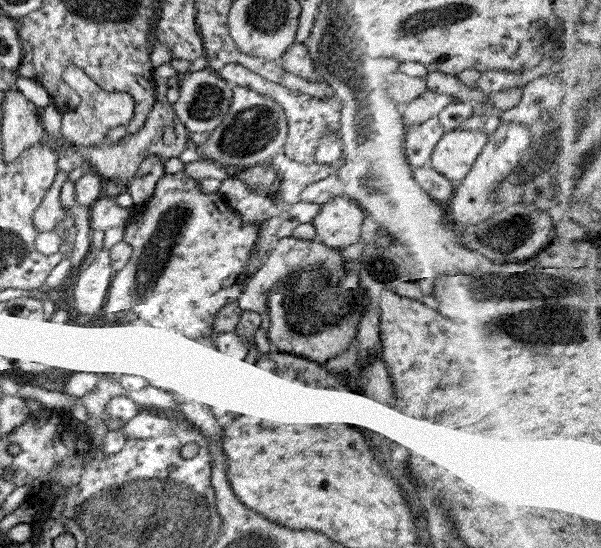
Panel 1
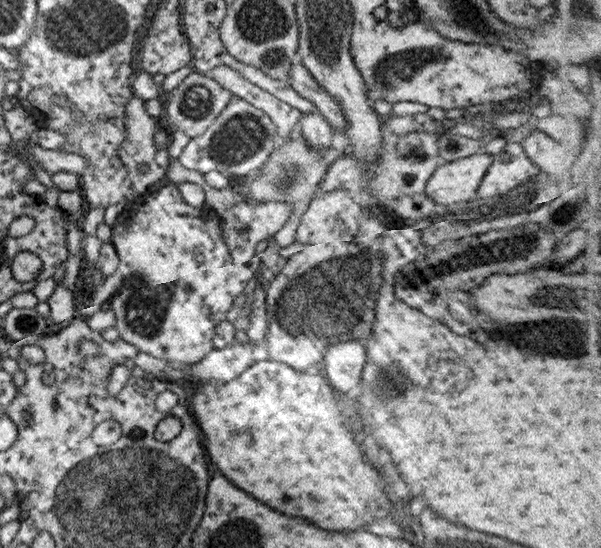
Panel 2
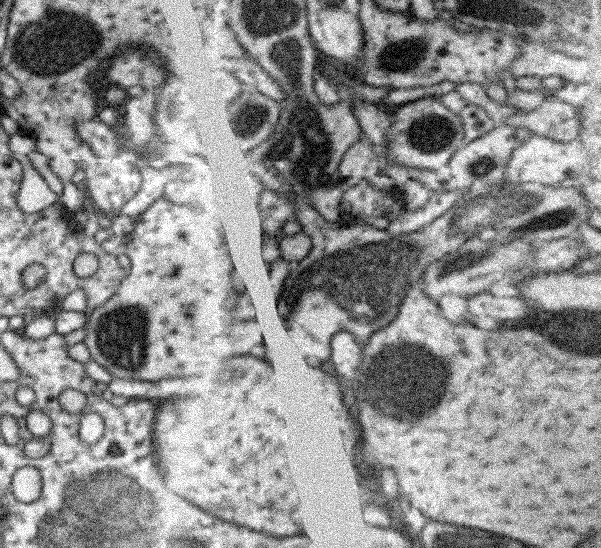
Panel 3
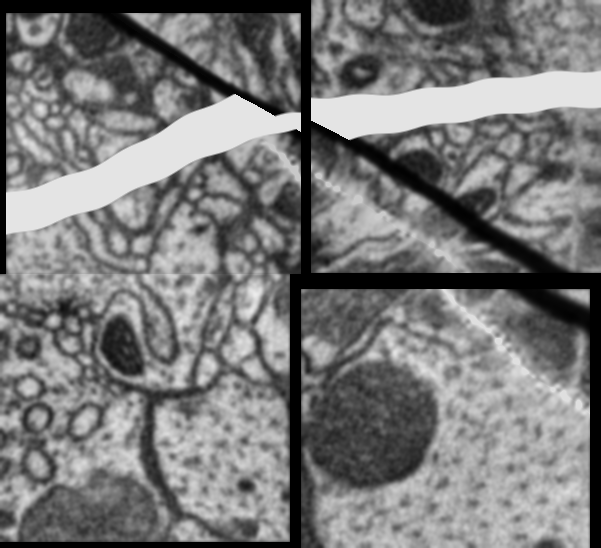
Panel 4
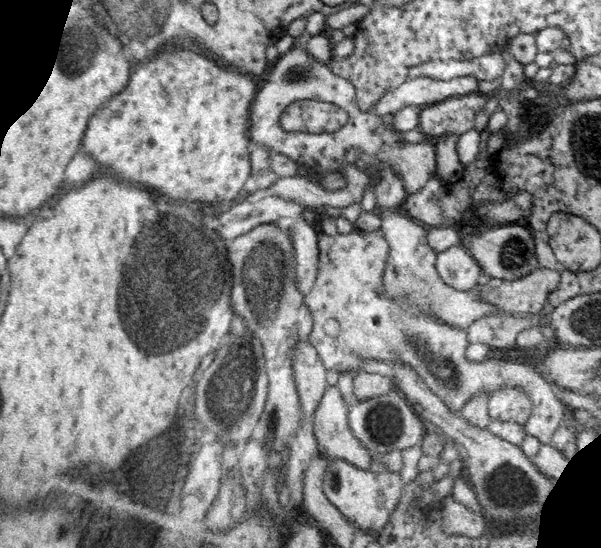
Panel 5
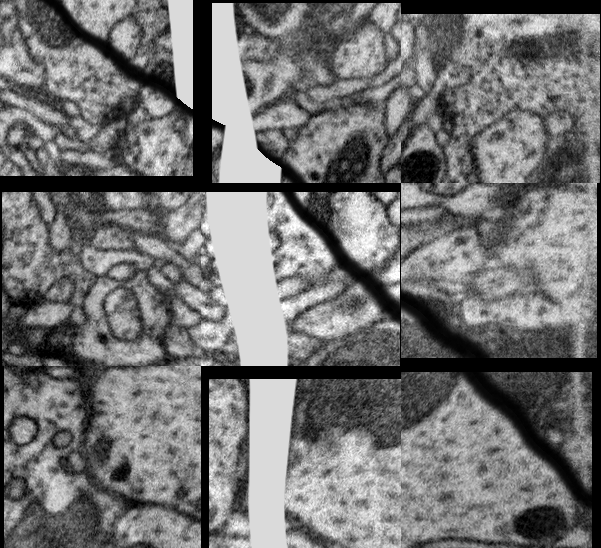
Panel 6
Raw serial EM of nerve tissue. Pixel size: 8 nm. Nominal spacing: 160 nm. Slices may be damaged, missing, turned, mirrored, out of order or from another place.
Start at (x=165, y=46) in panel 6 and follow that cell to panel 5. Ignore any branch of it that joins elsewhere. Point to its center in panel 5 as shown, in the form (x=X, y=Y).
(x=528, y=296)

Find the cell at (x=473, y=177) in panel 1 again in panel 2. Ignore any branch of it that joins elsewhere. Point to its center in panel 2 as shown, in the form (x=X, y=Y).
(x=510, y=168)

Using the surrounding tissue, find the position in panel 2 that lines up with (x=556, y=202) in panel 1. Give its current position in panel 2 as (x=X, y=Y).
(x=584, y=208)

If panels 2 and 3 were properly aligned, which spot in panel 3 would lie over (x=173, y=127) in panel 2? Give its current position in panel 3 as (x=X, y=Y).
(x=159, y=135)

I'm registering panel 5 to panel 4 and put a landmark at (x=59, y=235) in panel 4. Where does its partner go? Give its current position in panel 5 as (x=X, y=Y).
(x=452, y=48)

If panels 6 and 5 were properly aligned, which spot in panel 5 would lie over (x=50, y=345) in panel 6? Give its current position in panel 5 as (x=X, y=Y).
(x=312, y=38)

